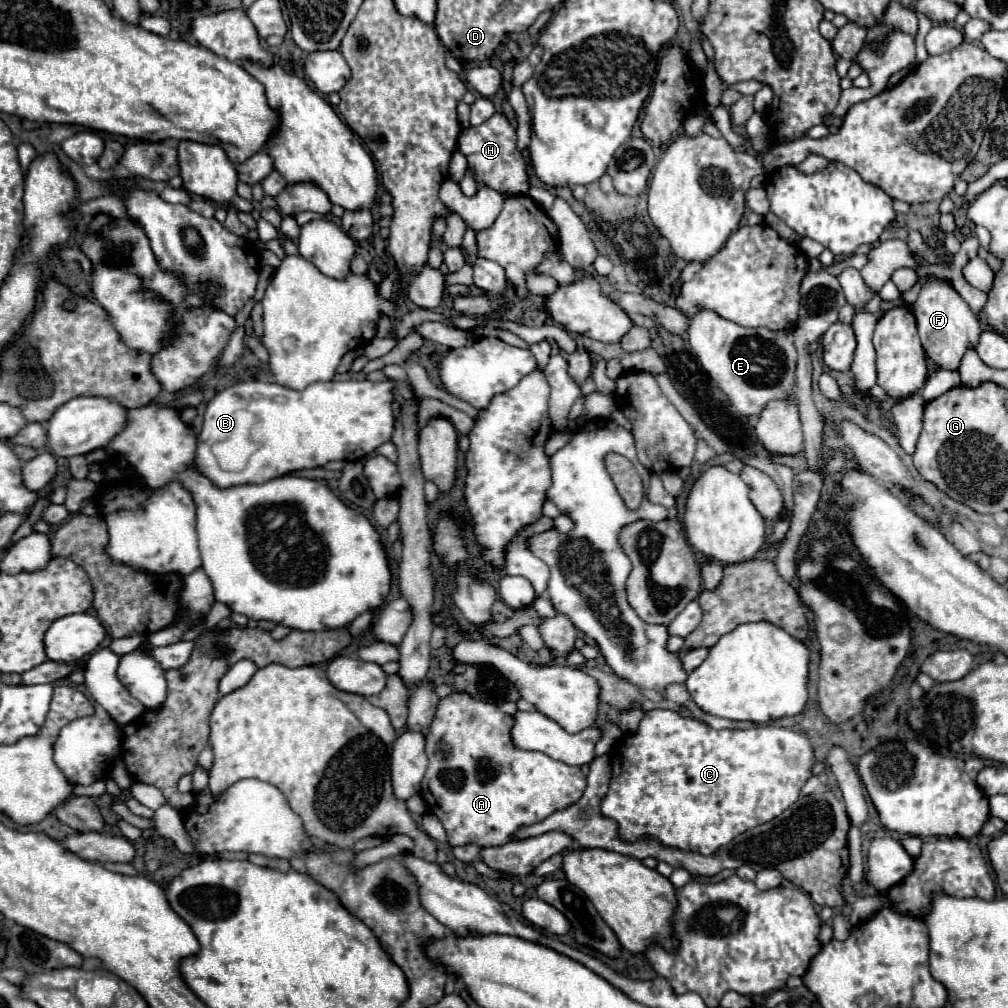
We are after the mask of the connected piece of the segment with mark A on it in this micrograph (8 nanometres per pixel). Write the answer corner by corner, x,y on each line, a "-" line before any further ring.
452,693
438,703
438,711
426,733
426,755
430,765
422,779
420,795
424,797
428,811
442,821
452,847
466,843
474,843
478,847
504,845
512,839
518,827
538,823
554,811
566,809
576,803
586,789
586,777
580,767
554,761
540,751
516,749
510,739
510,727
510,715
504,715
496,705
476,701
466,693

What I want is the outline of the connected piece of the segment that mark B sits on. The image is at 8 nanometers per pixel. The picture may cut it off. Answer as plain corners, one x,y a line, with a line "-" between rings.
258,379
234,383
224,391
218,391
206,407
204,425
198,435
194,469
206,475
216,487
236,487
242,483
266,483
292,471
322,467
328,461
358,461
378,445
392,439
394,389
394,379
378,383
368,379
312,383
304,391
294,391
278,383
266,383

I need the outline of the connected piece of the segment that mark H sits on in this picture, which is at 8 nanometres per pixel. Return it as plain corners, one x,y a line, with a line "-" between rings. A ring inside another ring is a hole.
494,113
482,125
464,131
458,139
458,151
462,151
468,157
468,165
476,171
478,183
484,183
500,193
510,193
510,195
528,193
526,161
516,149
516,131
502,113

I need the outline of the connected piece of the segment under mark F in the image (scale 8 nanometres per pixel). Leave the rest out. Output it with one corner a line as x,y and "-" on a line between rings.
930,279
924,281
914,305
916,305
914,315
918,323
918,335
926,355
936,363
936,367
958,371
964,353
978,345
978,335
982,333
974,311
970,311
968,303
948,283

